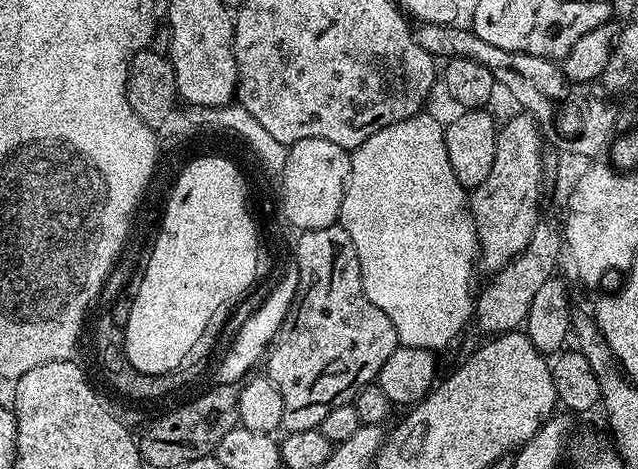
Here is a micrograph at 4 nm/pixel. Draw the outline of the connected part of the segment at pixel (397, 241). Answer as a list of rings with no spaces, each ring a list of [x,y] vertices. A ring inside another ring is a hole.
[[[418,115],[408,117],[394,125],[383,127],[375,131],[359,146],[352,150],[349,180],[346,183],[343,195],[339,224],[342,229],[351,235],[351,243],[355,243],[355,255],[359,255],[359,267],[361,268],[361,282],[363,291],[387,319],[397,332],[397,339],[401,345],[407,347],[423,347],[441,351],[444,345],[449,345],[465,329],[465,324],[471,321],[475,313],[475,289],[473,293],[473,272],[479,269],[479,246],[477,244],[477,224],[473,222],[473,213],[469,209],[470,194],[459,183],[455,171],[451,171],[451,159],[447,159],[447,143],[445,142],[445,125],[437,122],[433,117]]]

